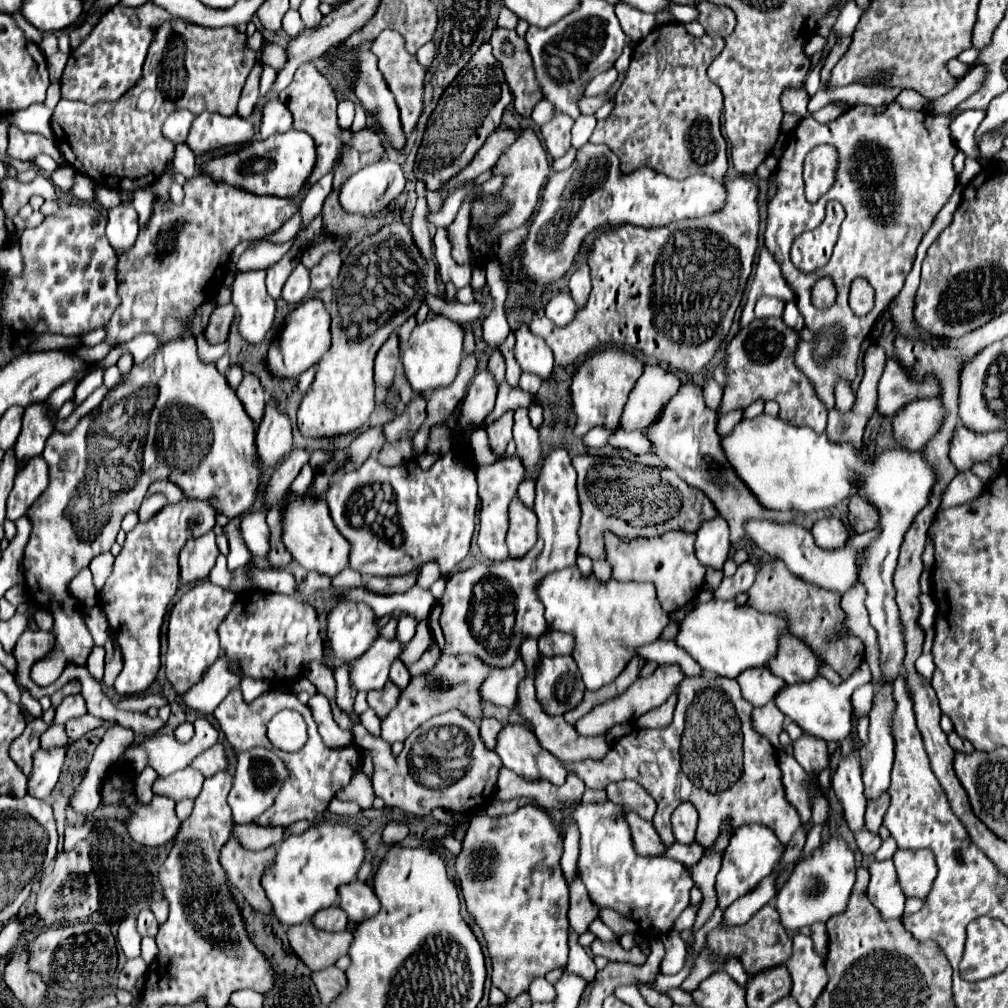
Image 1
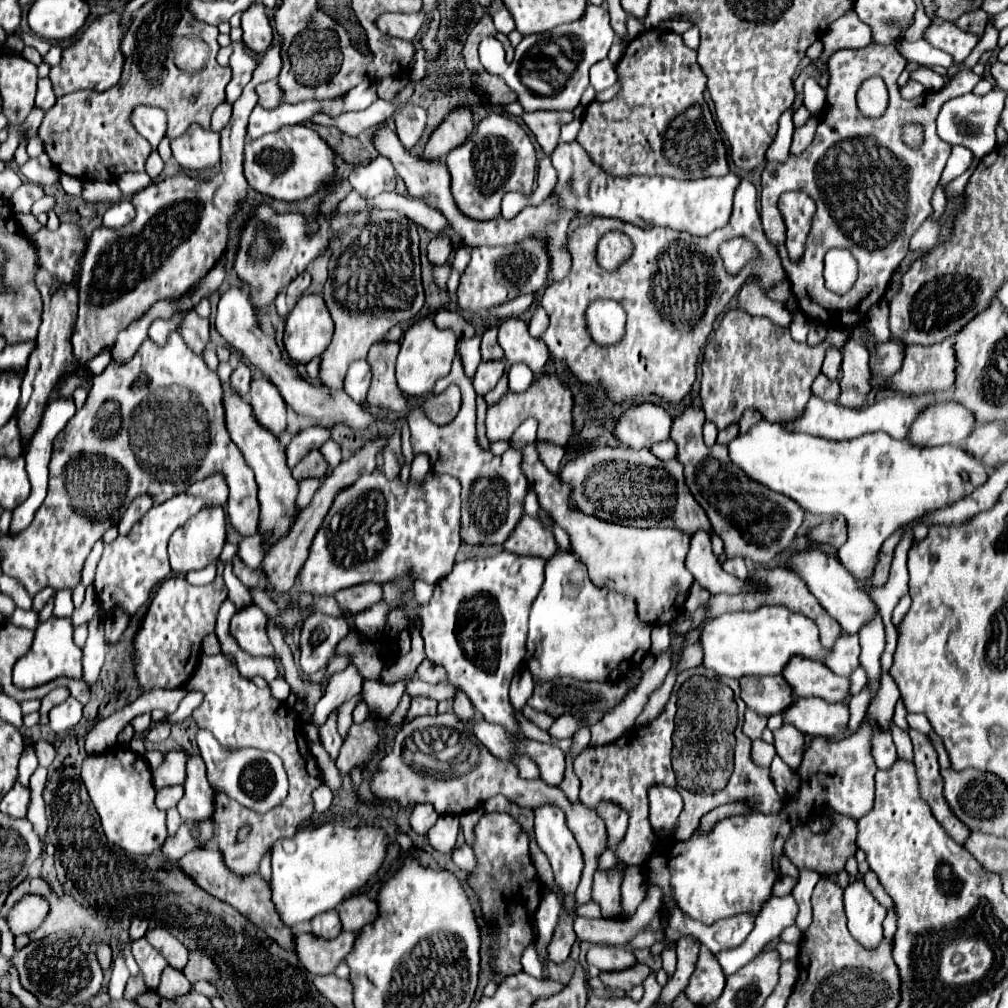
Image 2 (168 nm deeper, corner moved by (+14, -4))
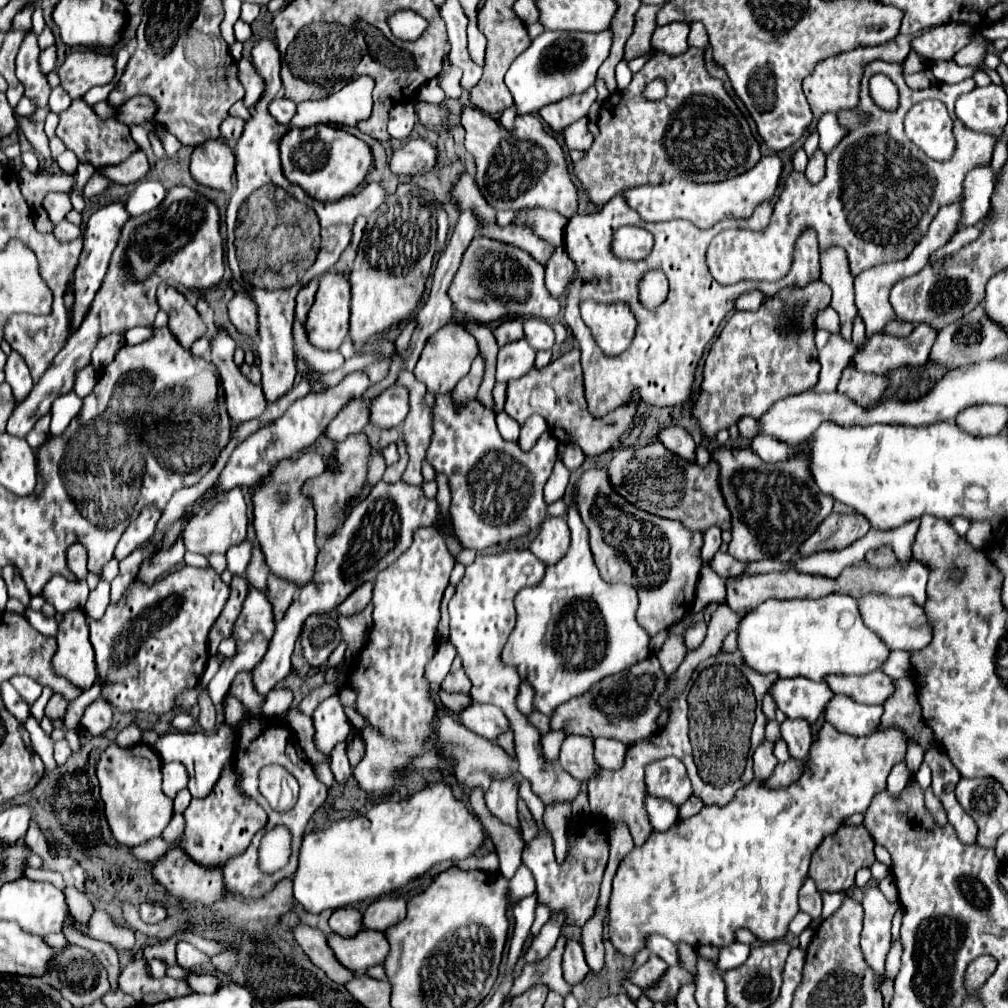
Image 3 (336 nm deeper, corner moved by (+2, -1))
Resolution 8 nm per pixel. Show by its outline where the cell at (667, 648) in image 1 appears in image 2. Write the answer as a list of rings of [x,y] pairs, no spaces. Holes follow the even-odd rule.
[[[654,627],[652,629],[652,653],[660,655],[670,647],[670,631],[668,627]]]

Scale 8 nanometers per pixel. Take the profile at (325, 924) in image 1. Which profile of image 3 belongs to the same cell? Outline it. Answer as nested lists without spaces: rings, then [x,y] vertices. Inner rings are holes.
[[[344,906],[332,912],[330,916],[330,928],[344,936],[344,938],[352,938],[362,930],[362,914],[360,910],[352,908],[352,906]]]

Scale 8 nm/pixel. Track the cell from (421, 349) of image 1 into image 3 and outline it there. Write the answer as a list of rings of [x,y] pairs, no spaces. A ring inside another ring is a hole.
[[[448,322],[446,326],[442,326],[440,330],[436,330],[428,340],[426,340],[426,346],[422,350],[422,356],[416,364],[416,378],[420,382],[426,384],[428,392],[432,394],[446,394],[446,392],[452,392],[454,386],[460,382],[460,378],[464,378],[474,362],[474,358],[478,356],[478,346],[476,346],[476,340],[474,336],[460,324],[454,324],[454,322]]]

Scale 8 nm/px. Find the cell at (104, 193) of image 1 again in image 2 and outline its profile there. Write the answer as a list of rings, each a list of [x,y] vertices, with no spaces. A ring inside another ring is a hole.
[[[62,173],[62,189],[72,195],[72,197],[80,197],[82,195],[82,181],[72,177],[72,175],[66,175]]]

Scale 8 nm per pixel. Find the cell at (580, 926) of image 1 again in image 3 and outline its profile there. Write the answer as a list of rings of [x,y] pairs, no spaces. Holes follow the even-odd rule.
[[[576,940],[566,942],[566,952],[562,958],[562,970],[564,970],[564,980],[570,986],[580,984],[586,978],[586,974],[590,972],[588,964],[584,960],[584,950],[582,950],[580,942],[576,942]]]

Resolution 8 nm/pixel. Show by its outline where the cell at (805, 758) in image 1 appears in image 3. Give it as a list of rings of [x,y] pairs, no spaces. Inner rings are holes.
[[[786,718],[780,724],[780,734],[782,734],[782,740],[788,744],[788,750],[792,756],[802,756],[802,760],[808,758],[808,750],[812,744],[812,732],[806,720]]]

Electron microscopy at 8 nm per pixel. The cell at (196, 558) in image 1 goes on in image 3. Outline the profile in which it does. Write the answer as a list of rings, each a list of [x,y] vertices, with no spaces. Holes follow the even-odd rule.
[[[232,488],[228,492],[224,492],[224,496],[220,496],[214,502],[208,502],[204,508],[200,508],[198,514],[194,514],[184,530],[184,546],[190,552],[196,554],[210,554],[210,552],[218,552],[224,554],[226,548],[240,544],[246,538],[246,526],[248,526],[248,516],[246,516],[246,500],[240,488]]]

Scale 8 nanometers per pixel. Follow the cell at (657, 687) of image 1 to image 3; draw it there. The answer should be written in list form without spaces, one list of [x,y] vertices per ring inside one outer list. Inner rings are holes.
[[[548,732],[546,736],[542,736],[542,760],[546,764],[558,760],[558,752],[564,738],[566,736],[562,736],[562,732]]]

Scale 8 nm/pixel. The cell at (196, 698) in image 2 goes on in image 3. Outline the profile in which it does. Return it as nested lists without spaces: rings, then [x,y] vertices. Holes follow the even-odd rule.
[[[250,586],[250,588],[248,588],[248,596],[246,596],[246,600],[244,600],[244,604],[242,604],[242,612],[240,612],[240,616],[238,616],[236,622],[234,622],[234,632],[232,632],[232,636],[234,636],[234,640],[236,640],[236,654],[223,662],[216,675],[208,684],[210,698],[214,700],[216,706],[224,700],[224,696],[226,696],[226,692],[230,690],[232,680],[236,678],[236,674],[238,674],[238,672],[250,672],[250,670],[262,660],[262,656],[266,654],[266,648],[268,648],[268,642],[270,642],[272,634],[274,634],[272,608],[270,608],[268,600],[266,600],[264,592],[258,590],[258,588],[254,588],[254,586]]]

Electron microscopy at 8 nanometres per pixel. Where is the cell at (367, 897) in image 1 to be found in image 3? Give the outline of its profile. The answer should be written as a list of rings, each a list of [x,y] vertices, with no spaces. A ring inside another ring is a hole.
[[[380,898],[372,902],[364,912],[364,926],[372,930],[388,930],[406,916],[404,898]]]

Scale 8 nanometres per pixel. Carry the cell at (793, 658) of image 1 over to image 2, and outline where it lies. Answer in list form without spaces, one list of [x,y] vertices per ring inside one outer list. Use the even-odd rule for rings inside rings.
[[[802,655],[790,657],[782,669],[782,677],[792,687],[796,697],[822,697],[832,703],[840,703],[848,695],[850,681],[834,675],[824,663],[806,659]]]

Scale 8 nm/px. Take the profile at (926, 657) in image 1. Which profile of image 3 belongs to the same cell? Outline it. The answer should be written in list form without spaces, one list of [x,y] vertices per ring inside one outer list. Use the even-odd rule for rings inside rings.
[[[910,744],[908,752],[906,752],[906,766],[908,766],[912,776],[918,772],[918,768],[922,764],[922,758],[924,758],[924,750],[918,744]]]

